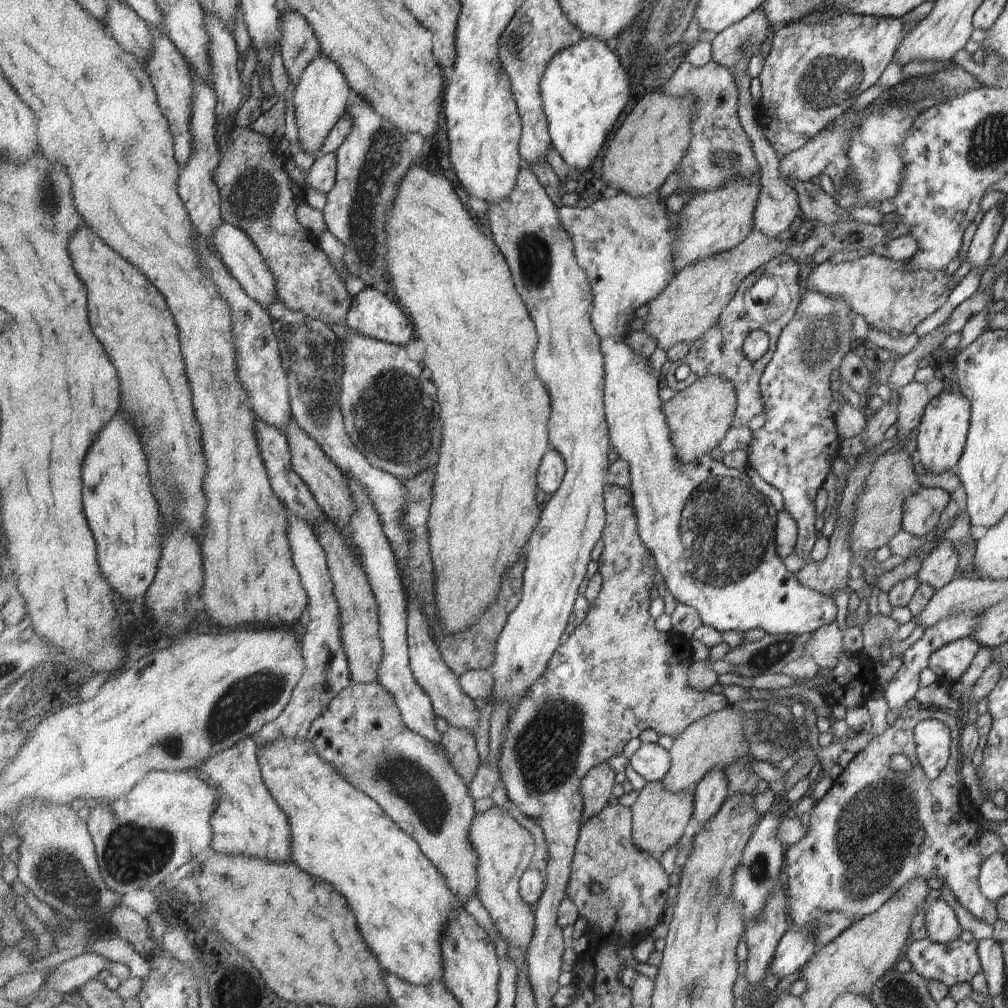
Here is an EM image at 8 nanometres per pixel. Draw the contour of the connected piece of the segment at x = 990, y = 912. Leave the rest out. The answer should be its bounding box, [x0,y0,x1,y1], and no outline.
[782,707,997,927]

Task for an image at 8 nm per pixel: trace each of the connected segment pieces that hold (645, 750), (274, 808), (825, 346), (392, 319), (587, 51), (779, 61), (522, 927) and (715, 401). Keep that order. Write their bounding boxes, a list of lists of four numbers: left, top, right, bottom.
[[629,742,672,782],[191,736,291,862],[745,287,857,560],[348,288,413,347],[540,38,631,170],[754,12,902,158],[470,808,537,953],[663,375,737,463]]

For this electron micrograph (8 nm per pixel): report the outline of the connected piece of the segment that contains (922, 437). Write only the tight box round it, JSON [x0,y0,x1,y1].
[916,389,970,474]

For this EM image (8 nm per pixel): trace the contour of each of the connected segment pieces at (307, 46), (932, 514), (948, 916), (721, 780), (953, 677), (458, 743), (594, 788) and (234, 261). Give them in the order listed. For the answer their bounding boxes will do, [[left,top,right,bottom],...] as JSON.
[[280,10,322,87],[901,487,950,537],[922,898,961,945],[695,767,729,824],[927,637,979,687],[442,726,480,786],[582,762,615,824],[214,223,279,310]]

